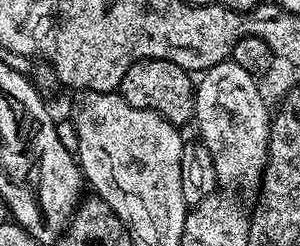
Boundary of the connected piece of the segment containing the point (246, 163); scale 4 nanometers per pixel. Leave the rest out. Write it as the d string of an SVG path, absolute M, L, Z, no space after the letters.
M226 60L214 67L204 70L199 74L195 82L196 111L194 114L194 125L200 128L199 140L210 151L210 159L214 159L214 171L216 180L225 190L236 191L239 187L242 192L248 193L259 190L261 177L267 167L268 136L272 126L272 117L268 105L264 102L264 93L260 90L261 82L250 75L238 63Z

